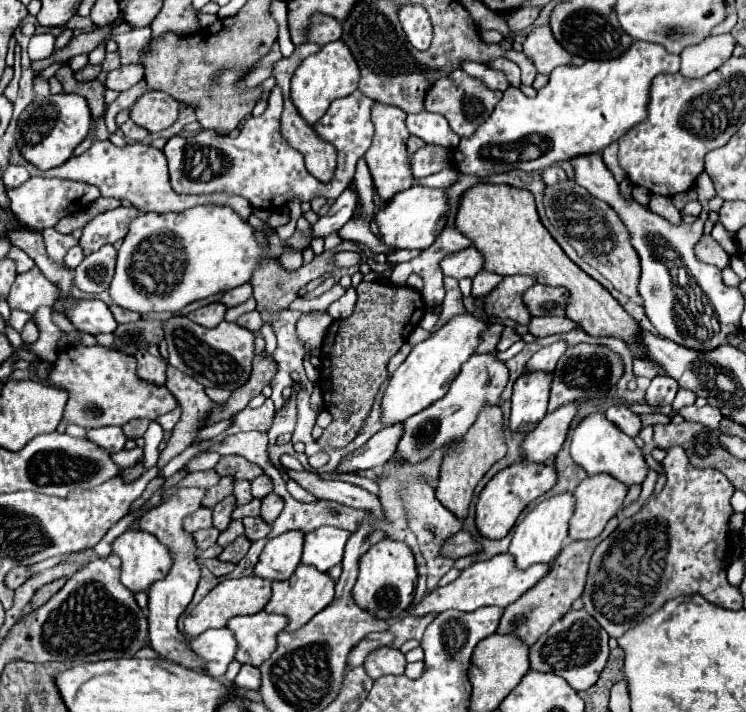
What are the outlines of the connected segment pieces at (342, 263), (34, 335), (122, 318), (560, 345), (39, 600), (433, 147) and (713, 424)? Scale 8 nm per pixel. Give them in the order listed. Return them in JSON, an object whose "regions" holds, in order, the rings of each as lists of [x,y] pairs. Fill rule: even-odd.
{"regions":[[[[335,252],[333,254],[333,264],[337,268],[351,268],[361,262],[361,256],[357,252]]],[[[29,320],[29,322],[25,324],[25,328],[23,328],[23,332],[21,332],[21,338],[25,340],[25,344],[31,344],[31,342],[35,342],[35,340],[39,338],[39,328],[37,328],[35,320]]],[[[113,304],[113,306],[111,306],[111,312],[113,312],[113,316],[115,316],[115,320],[117,320],[119,324],[125,324],[125,322],[137,322],[137,320],[141,320],[141,314],[137,314],[137,312],[127,312],[127,310],[119,308],[117,304]]],[[[555,342],[551,346],[541,348],[539,352],[535,352],[531,356],[531,360],[527,362],[527,372],[553,372],[557,360],[563,356],[563,352],[567,350],[565,342]]],[[[59,578],[59,580],[55,580],[55,582],[51,582],[51,584],[45,584],[45,586],[41,586],[37,592],[35,592],[35,596],[31,598],[31,606],[33,608],[39,608],[39,606],[43,606],[59,588],[63,588],[63,584],[67,582],[67,578]]],[[[425,144],[411,156],[411,172],[415,178],[437,174],[451,166],[449,150],[437,144]]],[[[685,406],[677,412],[680,416],[683,416],[685,420],[691,420],[691,422],[699,422],[711,430],[719,430],[719,422],[721,422],[721,412],[713,406],[703,406],[703,408],[697,408],[697,406]]]]}

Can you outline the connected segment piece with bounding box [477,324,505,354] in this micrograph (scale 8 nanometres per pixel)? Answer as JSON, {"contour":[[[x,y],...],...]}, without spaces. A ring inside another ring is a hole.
{"contour":[[[493,324],[491,328],[487,328],[483,332],[483,342],[477,348],[477,354],[487,354],[487,352],[495,352],[499,340],[501,340],[501,332],[503,332],[503,324]]]}

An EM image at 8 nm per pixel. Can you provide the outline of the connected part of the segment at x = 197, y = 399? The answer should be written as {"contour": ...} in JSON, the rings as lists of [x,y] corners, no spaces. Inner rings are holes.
{"contour":[[[167,366],[167,382],[165,382],[165,386],[177,398],[177,402],[181,404],[183,414],[181,414],[181,420],[173,428],[171,440],[167,442],[165,450],[159,456],[157,462],[159,469],[162,469],[171,458],[181,454],[187,446],[193,444],[197,434],[209,422],[209,416],[211,416],[211,412],[215,408],[223,408],[223,404],[213,402],[205,394],[205,388],[199,382],[195,382],[195,378],[179,372],[173,366]]]}

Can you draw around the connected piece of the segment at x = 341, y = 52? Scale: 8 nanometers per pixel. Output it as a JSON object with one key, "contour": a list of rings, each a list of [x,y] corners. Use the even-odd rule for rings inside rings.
{"contour":[[[341,40],[329,42],[319,52],[307,56],[295,70],[291,80],[291,100],[301,118],[307,124],[315,124],[329,110],[333,100],[355,92],[357,82],[359,82],[359,66],[349,48]]]}

